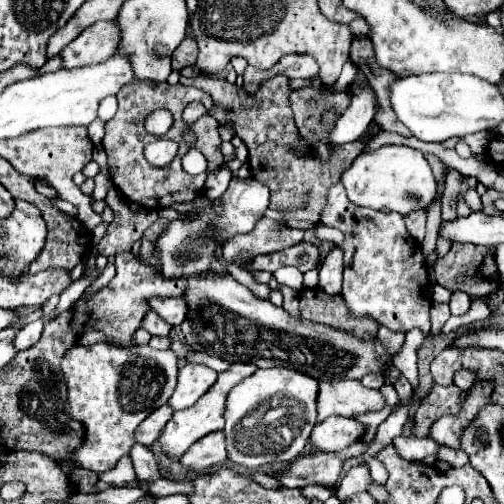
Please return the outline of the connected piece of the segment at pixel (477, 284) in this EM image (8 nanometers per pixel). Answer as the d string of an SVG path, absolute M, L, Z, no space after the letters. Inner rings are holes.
M454 244L452 250L444 258L440 258L434 266L436 282L450 292L466 292L470 300L480 298L486 304L490 304L490 296L496 294L500 288L500 274L496 268L494 254L496 254L496 246L482 246L482 252L480 252L478 246Z

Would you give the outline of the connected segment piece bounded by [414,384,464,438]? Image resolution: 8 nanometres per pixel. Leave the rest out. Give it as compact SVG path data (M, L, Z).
M436 384L432 392L422 400L416 418L414 418L414 436L426 438L430 424L446 414L458 414L462 410L464 392L458 386L440 386Z

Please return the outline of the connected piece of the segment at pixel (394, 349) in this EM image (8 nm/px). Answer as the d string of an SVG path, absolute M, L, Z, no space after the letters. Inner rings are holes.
M380 326L377 337L379 338L381 343L387 348L388 353L391 356L397 354L400 351L405 341L404 332L393 332L388 330L388 328L384 326Z

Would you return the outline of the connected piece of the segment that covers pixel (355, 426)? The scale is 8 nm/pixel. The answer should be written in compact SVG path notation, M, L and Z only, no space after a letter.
M332 416L314 426L314 432L310 434L308 442L320 452L336 452L360 440L362 432L364 432L364 426L354 418Z

